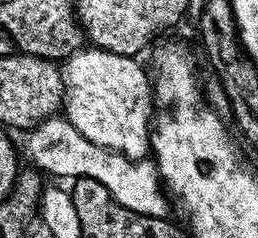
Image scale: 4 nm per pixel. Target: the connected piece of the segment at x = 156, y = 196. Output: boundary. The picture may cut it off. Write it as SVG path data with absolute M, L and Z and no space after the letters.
M58 114L47 116L29 129L25 136L26 141L20 144L25 163L47 177L96 178L96 182L100 182L100 186L104 186L104 190L112 194L116 203L136 214L163 218L171 215L169 212L170 208L172 212L172 204L153 159L129 160L124 154L113 152L104 146L96 146L96 142L88 142L88 138L84 138L84 134L80 134L80 130L76 130L70 120Z

